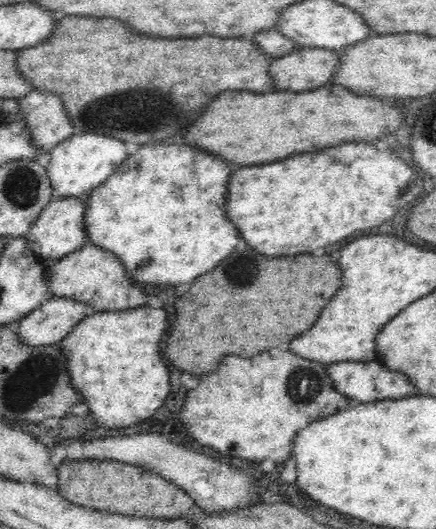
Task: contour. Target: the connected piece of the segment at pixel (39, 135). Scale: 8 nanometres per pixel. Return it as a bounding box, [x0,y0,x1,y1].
[19,88,75,155]

